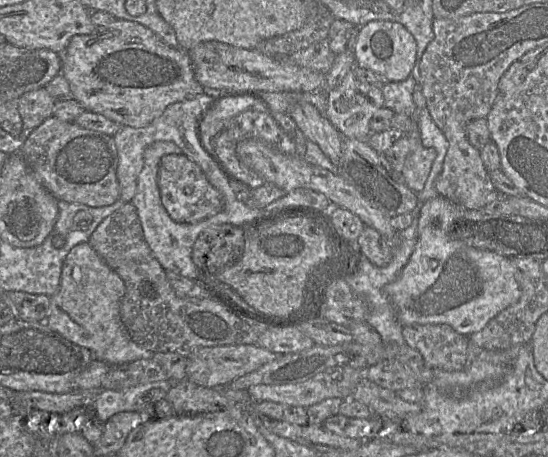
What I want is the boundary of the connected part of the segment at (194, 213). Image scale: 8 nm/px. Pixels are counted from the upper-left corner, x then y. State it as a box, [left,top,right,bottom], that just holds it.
[158,153,224,223]

